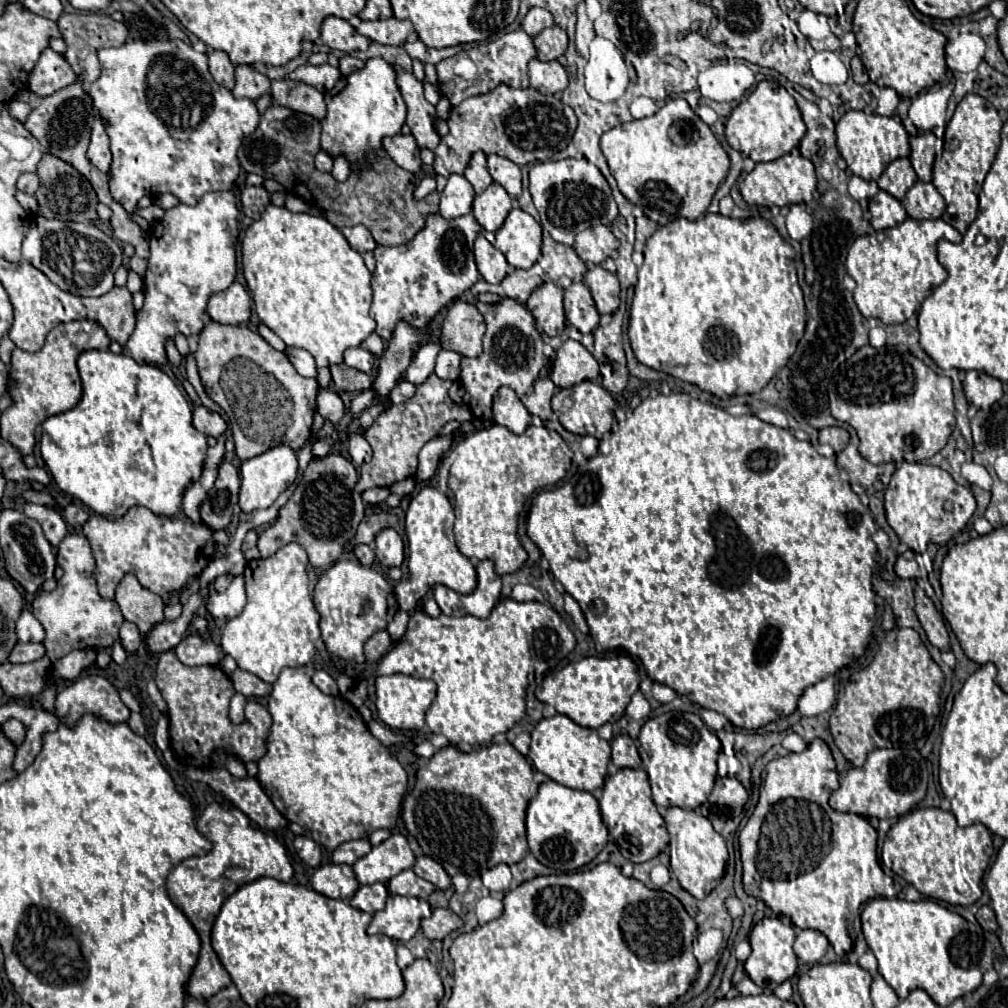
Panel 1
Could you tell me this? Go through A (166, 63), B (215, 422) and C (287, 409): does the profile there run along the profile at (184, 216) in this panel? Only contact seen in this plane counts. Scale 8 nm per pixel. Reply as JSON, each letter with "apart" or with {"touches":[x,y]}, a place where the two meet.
{"A":{"touches":[205,194]},"B":"apart","C":{"touches":[201,330]}}

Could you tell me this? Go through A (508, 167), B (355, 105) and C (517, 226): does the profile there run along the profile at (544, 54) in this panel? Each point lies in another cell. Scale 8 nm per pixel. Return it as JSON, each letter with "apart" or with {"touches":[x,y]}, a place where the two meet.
{"A":"apart","B":"apart","C":"apart"}

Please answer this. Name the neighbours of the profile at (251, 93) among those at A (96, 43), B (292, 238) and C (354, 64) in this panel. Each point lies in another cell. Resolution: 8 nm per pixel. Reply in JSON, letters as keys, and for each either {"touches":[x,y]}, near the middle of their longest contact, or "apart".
{"A":"apart","B":"apart","C":"apart"}

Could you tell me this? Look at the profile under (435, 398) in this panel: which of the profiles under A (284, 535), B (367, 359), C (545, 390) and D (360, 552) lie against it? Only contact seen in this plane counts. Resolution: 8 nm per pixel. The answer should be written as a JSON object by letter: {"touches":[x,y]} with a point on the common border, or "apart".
{"A":{"touches":[357,480]},"B":"apart","C":"apart","D":"apart"}

